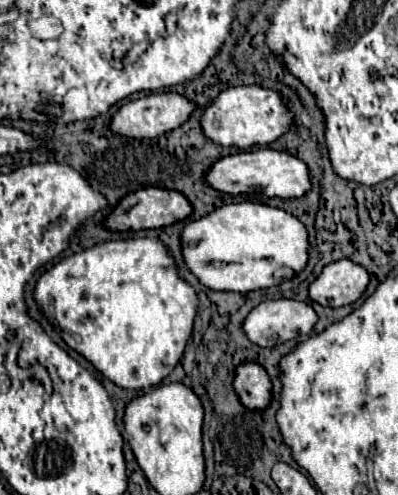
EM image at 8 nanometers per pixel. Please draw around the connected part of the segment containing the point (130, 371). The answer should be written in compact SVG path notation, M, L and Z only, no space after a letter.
M127 239L127 241L107 241L107 243L101 243L101 245L95 245L91 249L85 249L81 253L75 253L71 257L65 257L61 259L57 265L53 265L49 271L45 271L39 281L37 281L37 287L35 287L35 299L37 303L41 305L43 313L47 315L53 307L53 315L55 315L55 321L59 323L59 329L63 329L63 341L79 351L85 359L89 359L109 381L113 381L115 385L123 387L123 389L151 389L155 385L159 385L171 371L173 367L179 363L179 359L183 357L183 349L191 337L191 331L193 331L193 321L195 321L195 315L197 315L197 307L199 307L199 299L197 299L197 293L195 289L177 273L177 263L175 259L169 255L169 249L165 247L163 241L159 239Z

